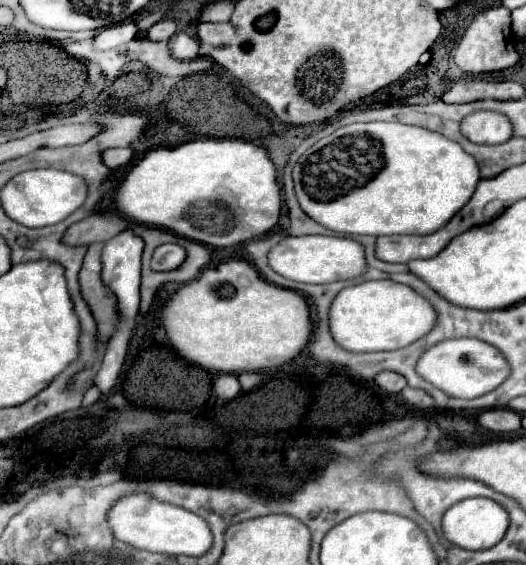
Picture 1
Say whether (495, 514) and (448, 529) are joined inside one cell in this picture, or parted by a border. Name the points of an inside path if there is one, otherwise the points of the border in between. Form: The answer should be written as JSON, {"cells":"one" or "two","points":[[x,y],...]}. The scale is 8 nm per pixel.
{"cells":"one","points":[[466,522]]}

